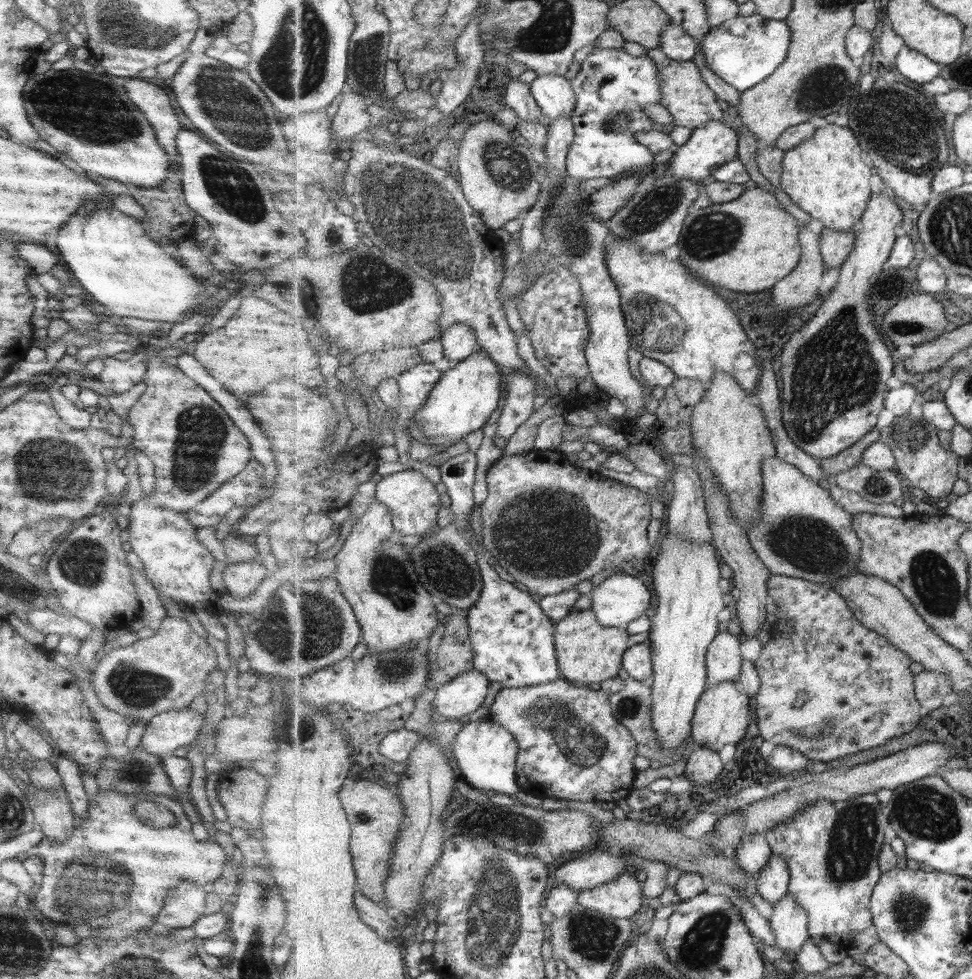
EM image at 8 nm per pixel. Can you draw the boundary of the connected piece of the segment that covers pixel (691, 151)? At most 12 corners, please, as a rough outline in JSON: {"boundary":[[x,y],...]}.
{"boundary":[[722,121],[694,129],[670,171],[706,184],[738,157],[739,136]]}

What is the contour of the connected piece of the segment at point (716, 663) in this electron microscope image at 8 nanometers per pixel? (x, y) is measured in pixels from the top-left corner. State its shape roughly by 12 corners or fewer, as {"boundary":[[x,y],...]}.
{"boundary":[[719,633],[708,648],[707,688],[740,677],[743,636]]}

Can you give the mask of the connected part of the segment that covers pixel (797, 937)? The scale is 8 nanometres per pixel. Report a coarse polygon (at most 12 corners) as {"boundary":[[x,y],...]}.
{"boundary":[[789,893],[770,918],[777,947],[794,959],[811,940],[809,916]]}

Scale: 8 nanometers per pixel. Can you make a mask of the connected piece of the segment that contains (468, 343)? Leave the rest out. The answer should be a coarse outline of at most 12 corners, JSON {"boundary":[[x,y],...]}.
{"boundary":[[468,324],[450,326],[441,337],[445,357],[463,362],[480,350]]}

